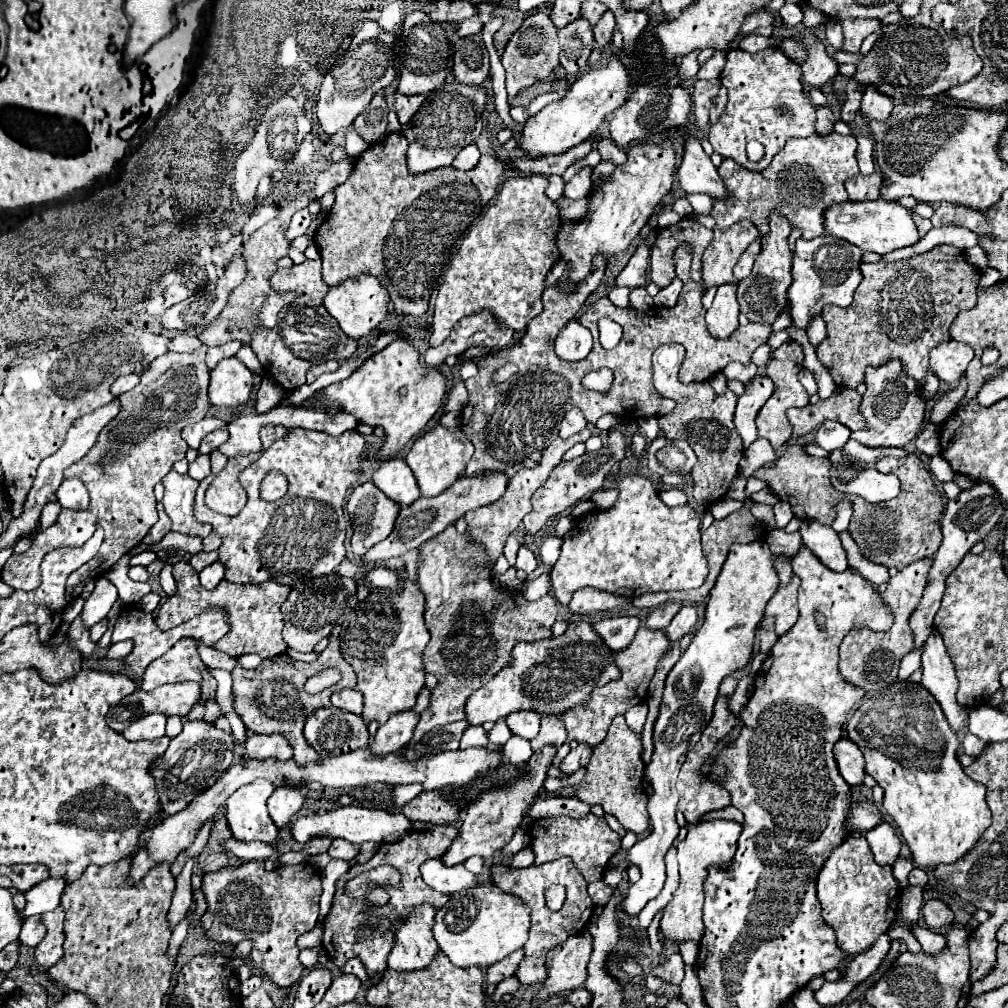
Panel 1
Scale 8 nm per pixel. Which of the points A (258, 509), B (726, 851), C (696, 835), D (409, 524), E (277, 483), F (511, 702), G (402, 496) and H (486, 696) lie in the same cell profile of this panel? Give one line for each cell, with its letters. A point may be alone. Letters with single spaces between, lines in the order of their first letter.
A
B C
D
E
F H
G

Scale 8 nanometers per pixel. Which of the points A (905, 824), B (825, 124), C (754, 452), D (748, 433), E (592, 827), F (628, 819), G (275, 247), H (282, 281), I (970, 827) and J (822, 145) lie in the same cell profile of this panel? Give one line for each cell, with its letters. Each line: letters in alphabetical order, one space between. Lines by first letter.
A I
B
C
D
E
F
G
H
J

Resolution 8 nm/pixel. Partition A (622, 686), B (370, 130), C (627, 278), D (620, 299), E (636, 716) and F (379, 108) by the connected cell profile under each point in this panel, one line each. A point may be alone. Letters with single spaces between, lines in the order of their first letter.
A
B F
C
D
E

